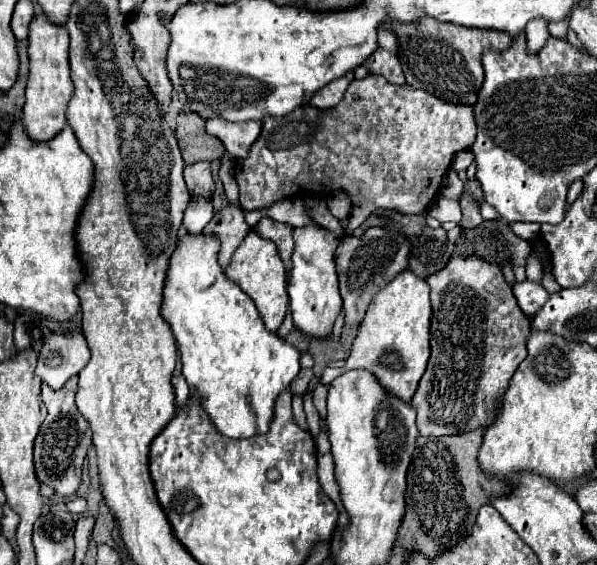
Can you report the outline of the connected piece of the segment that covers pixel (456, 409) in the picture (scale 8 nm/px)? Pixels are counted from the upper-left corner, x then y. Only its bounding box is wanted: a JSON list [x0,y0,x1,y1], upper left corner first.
[412,256,530,436]

